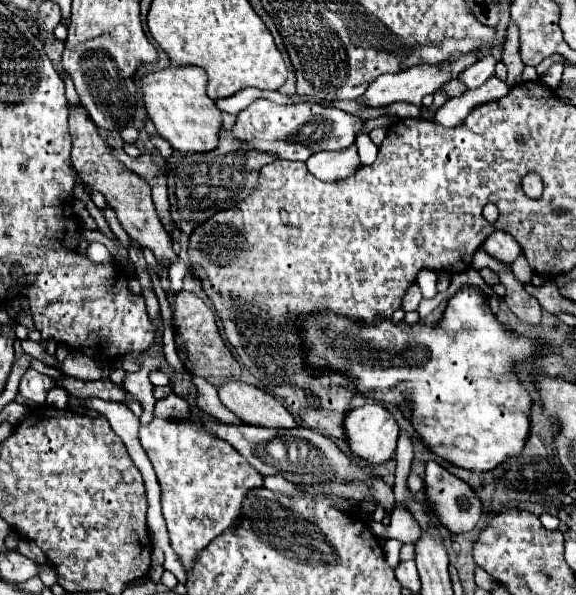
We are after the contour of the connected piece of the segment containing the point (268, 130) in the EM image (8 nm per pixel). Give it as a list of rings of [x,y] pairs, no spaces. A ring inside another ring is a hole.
[[[268,99],[254,101],[248,109],[238,113],[234,135],[254,149],[268,151],[280,159],[306,161],[318,151],[340,151],[354,143],[354,135],[362,129],[362,121],[354,115],[338,111],[336,107],[322,107],[312,103],[276,105]]]

